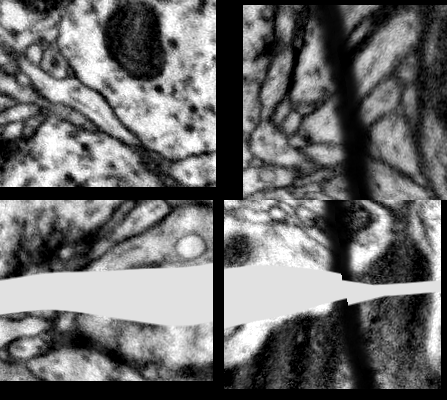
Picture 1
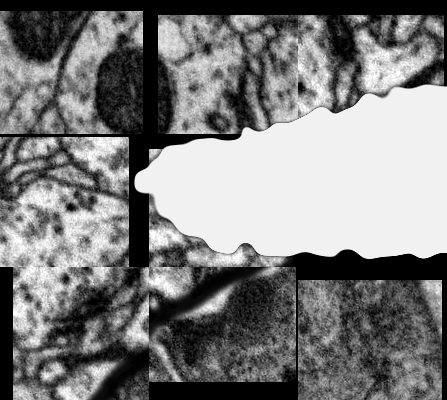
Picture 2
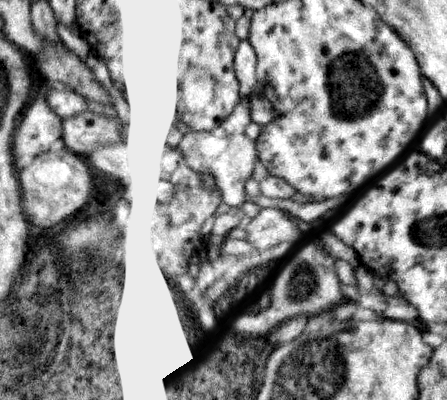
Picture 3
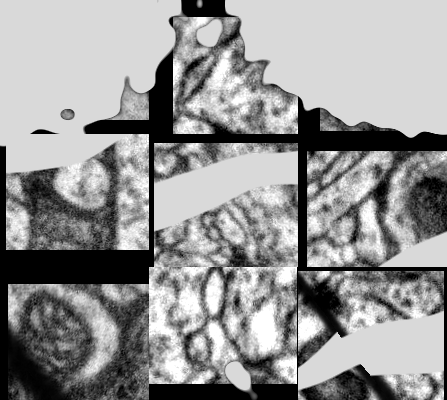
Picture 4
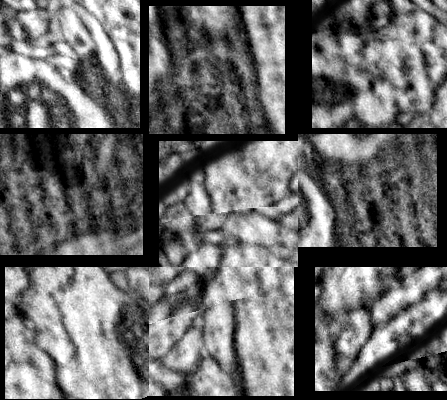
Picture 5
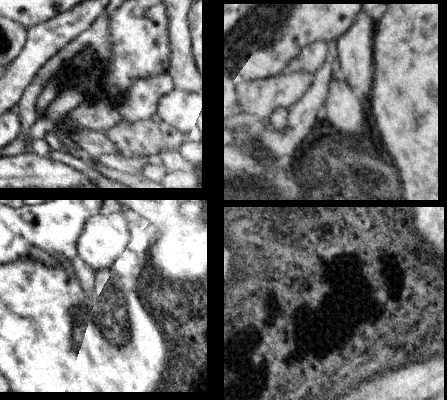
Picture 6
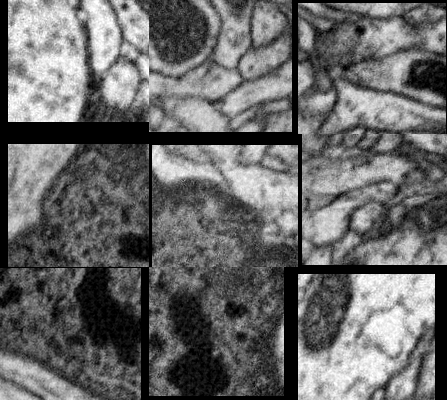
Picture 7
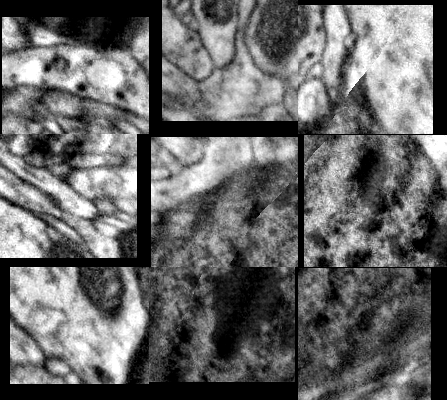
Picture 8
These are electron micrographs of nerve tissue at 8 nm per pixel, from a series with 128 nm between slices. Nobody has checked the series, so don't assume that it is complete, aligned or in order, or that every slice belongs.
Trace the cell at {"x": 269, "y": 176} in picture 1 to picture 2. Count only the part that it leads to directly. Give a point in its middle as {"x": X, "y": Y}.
{"x": 27, "y": 257}

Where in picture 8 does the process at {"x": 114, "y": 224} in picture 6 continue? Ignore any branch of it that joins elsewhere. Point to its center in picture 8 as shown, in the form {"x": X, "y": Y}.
{"x": 69, "y": 200}

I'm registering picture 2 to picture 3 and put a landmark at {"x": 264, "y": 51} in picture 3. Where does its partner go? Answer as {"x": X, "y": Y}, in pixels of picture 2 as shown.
{"x": 228, "y": 63}

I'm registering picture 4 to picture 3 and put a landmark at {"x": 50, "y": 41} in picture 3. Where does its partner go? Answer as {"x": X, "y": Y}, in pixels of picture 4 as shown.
{"x": 373, "y": 159}

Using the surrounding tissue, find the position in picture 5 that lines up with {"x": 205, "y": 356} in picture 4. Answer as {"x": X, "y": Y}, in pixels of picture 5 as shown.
{"x": 234, "y": 219}

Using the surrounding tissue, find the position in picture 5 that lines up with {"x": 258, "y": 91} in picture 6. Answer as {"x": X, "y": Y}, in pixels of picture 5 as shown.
{"x": 277, "y": 221}

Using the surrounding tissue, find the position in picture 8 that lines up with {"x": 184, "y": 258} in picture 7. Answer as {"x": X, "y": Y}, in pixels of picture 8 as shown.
{"x": 274, "y": 235}

